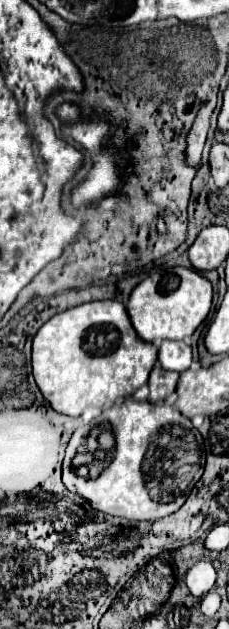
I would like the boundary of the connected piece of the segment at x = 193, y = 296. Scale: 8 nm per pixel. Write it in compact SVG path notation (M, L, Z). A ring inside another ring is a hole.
M185 267L159 269L133 289L127 303L127 313L143 341L149 343L157 343L163 339L177 341L191 337L193 331L205 321L205 317L211 311L211 297L213 297L211 281L205 275Z

